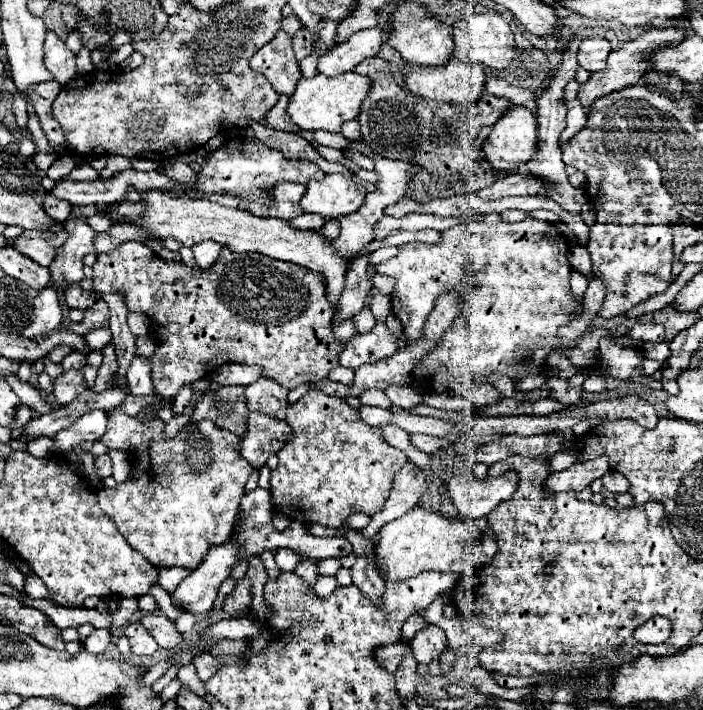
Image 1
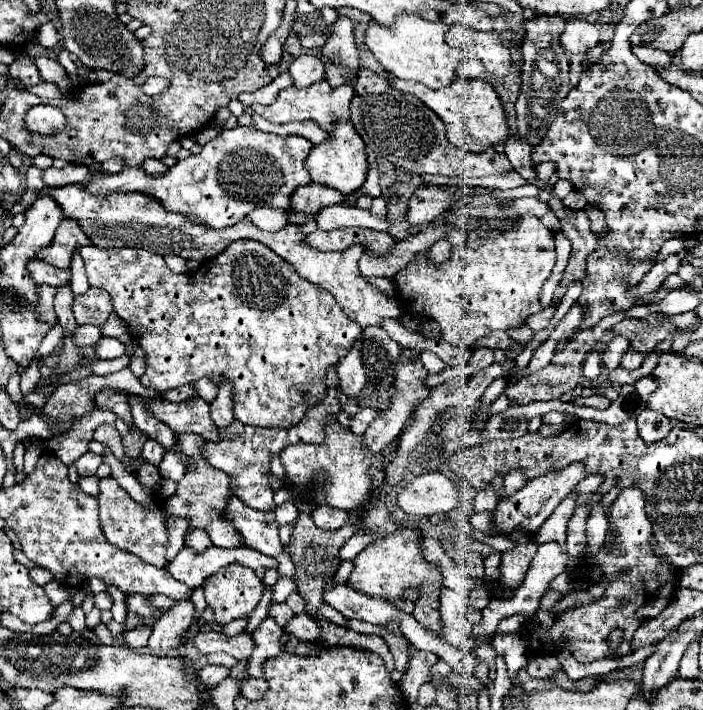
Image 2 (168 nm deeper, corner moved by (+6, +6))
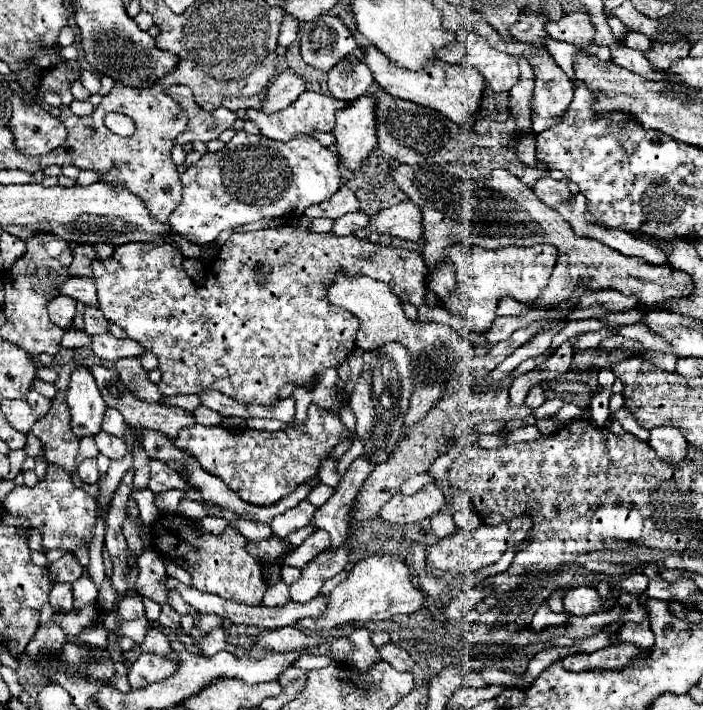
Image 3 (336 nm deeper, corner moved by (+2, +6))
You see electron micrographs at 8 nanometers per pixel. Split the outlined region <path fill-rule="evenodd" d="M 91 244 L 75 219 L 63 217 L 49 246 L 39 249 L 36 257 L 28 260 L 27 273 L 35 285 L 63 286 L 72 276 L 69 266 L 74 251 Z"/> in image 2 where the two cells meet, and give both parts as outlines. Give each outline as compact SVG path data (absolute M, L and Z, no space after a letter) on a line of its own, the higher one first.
M63 217L49 246L39 249L36 257L42 262L67 270L74 251L80 249L80 246L91 244L91 240L83 233L83 229L75 219Z
M37 257L30 258L25 268L31 280L35 282L35 285L47 284L52 288L69 283L72 276L69 269L57 268L47 264L47 262L38 260Z

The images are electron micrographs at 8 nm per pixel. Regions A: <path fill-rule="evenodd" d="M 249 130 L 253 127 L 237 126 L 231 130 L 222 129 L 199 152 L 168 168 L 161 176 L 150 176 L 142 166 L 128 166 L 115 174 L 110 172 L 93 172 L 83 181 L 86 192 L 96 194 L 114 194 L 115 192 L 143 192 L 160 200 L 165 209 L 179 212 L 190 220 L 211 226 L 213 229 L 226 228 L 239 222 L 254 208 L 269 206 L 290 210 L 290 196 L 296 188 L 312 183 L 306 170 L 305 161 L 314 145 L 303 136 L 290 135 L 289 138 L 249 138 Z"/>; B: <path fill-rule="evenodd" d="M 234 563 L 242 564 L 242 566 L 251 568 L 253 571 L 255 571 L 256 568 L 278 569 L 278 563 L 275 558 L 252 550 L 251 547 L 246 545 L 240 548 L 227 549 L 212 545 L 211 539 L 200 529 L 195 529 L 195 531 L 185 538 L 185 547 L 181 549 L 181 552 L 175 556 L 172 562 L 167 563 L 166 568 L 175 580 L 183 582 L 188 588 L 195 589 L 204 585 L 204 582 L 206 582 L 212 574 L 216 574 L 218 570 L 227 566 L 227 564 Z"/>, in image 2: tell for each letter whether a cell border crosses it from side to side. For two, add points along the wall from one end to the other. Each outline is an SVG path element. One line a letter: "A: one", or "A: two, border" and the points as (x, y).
A: one
B: two, border (185, 545), (200, 550), (212, 545)

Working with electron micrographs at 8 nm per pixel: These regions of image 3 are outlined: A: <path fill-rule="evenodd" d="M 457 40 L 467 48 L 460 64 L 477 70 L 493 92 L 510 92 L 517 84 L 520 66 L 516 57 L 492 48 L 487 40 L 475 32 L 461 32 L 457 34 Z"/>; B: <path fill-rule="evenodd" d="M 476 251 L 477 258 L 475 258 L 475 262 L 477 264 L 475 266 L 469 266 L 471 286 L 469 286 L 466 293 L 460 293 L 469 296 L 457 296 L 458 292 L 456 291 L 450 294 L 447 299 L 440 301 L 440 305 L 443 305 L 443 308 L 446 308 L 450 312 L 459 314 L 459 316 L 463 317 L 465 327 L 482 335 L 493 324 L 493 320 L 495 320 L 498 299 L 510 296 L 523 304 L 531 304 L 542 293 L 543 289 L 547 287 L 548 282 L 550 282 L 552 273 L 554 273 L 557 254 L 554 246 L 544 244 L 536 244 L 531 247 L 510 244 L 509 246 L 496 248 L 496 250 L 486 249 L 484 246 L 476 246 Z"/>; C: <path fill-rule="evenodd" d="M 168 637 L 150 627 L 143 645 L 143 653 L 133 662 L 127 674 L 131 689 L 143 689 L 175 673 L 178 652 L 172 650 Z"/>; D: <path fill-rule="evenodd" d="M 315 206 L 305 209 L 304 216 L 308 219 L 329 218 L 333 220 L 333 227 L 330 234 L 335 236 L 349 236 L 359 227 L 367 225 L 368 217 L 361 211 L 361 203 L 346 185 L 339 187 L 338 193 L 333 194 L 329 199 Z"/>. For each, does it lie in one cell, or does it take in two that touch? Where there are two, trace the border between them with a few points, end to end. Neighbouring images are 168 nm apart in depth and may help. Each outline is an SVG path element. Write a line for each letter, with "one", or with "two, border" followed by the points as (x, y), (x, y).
A: one
B: one
C: two, border (172, 650), (168, 656), (160, 656), (157, 653), (143, 653)
D: two, border (360, 211), (346, 213), (333, 221)

